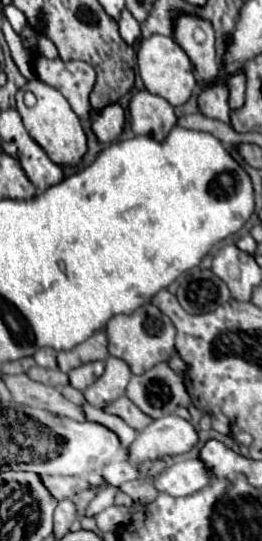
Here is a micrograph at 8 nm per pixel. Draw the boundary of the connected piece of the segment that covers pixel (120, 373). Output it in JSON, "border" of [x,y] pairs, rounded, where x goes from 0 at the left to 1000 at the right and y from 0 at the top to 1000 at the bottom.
{"border":[[[416,660],[408,675],[401,675],[401,689],[347,715],[332,715],[317,723],[317,730],[340,749],[401,756],[439,738],[477,730],[477,715],[492,708],[492,701],[500,701],[500,686],[492,686],[485,671],[462,664]]]}

